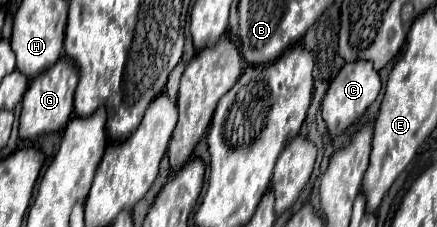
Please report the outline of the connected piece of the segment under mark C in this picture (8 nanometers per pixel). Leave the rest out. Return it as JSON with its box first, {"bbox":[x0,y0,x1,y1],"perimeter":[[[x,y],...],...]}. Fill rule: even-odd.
{"bbox":[322,60,382,134],"perimeter":[[[358,60],[358,62],[350,62],[344,64],[338,72],[338,76],[332,80],[324,100],[322,100],[322,118],[328,126],[330,134],[342,134],[354,120],[358,120],[366,108],[376,100],[378,92],[380,92],[382,84],[380,84],[380,76],[378,72],[372,68],[370,62]]]}

